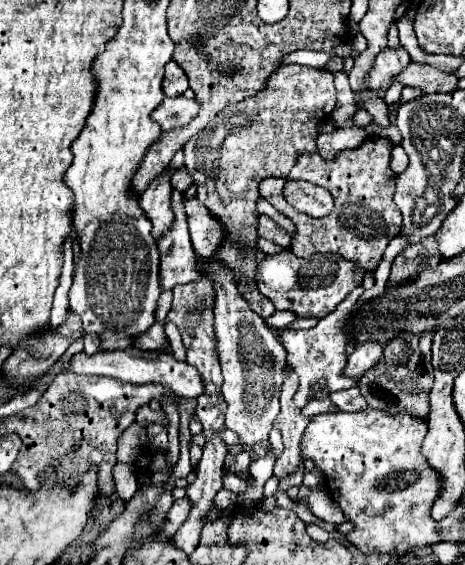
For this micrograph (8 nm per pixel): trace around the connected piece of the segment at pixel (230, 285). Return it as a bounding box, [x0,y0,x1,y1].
[204,258,286,448]

